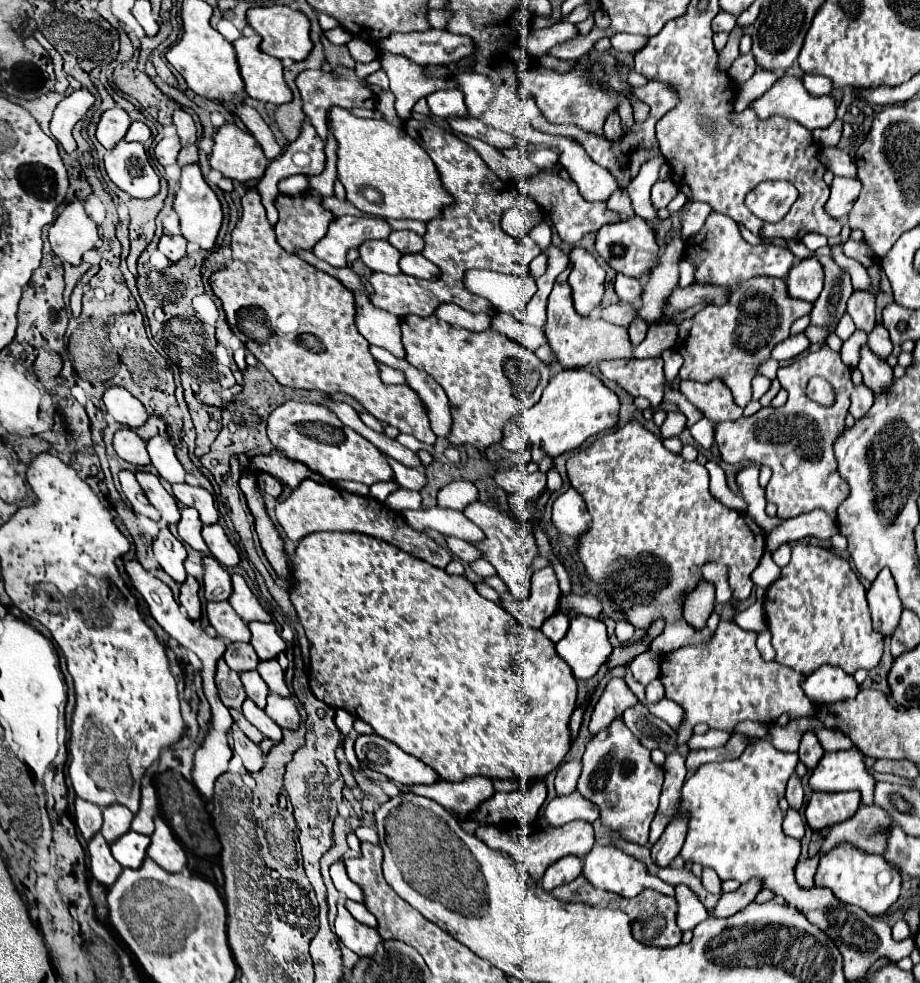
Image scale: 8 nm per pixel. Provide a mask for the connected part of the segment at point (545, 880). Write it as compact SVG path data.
M565 856L563 860L557 860L555 864L551 864L551 868L545 870L545 874L541 878L541 888L545 892L551 892L553 888L575 880L581 874L581 868L583 868L583 864L579 858Z

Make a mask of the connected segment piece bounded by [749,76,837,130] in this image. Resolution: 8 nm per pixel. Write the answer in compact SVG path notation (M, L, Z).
M783 76L777 84L773 84L761 98L753 100L749 104L749 108L757 114L759 120L767 120L771 116L781 116L781 118L791 118L797 120L801 126L805 126L807 130L815 130L815 128L825 128L835 120L835 112L837 112L837 104L831 96L811 96L805 88L803 82L799 78L793 76Z

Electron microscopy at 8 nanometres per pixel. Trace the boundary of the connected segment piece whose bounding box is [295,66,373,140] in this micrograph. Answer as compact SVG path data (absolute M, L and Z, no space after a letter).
M337 66L331 72L323 70L303 70L295 78L301 100L303 100L303 114L305 122L309 122L321 140L327 140L327 126L325 126L325 112L331 106L341 106L341 108L355 108L355 106L365 106L367 100L373 100L373 92L367 88L365 80L361 80L353 70L345 66Z

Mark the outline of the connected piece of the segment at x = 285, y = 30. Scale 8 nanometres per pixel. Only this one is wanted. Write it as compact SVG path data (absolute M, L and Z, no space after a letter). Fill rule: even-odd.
M267 6L267 8L249 8L247 10L247 22L249 26L263 38L261 42L261 50L265 54L271 54L273 58L279 60L305 60L305 56L311 52L313 44L309 38L309 20L303 12L299 10L291 10L287 6ZM271 40L277 40L277 48L269 48Z

